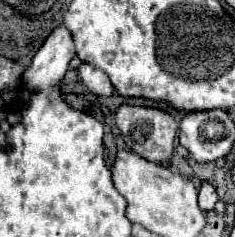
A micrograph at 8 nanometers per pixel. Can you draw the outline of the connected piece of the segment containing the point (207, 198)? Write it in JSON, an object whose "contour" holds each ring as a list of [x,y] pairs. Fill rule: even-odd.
{"contour":[[[204,183],[198,191],[198,203],[200,203],[200,209],[202,211],[212,211],[214,205],[218,201],[218,195],[216,195],[216,189],[210,185],[210,183]]]}

